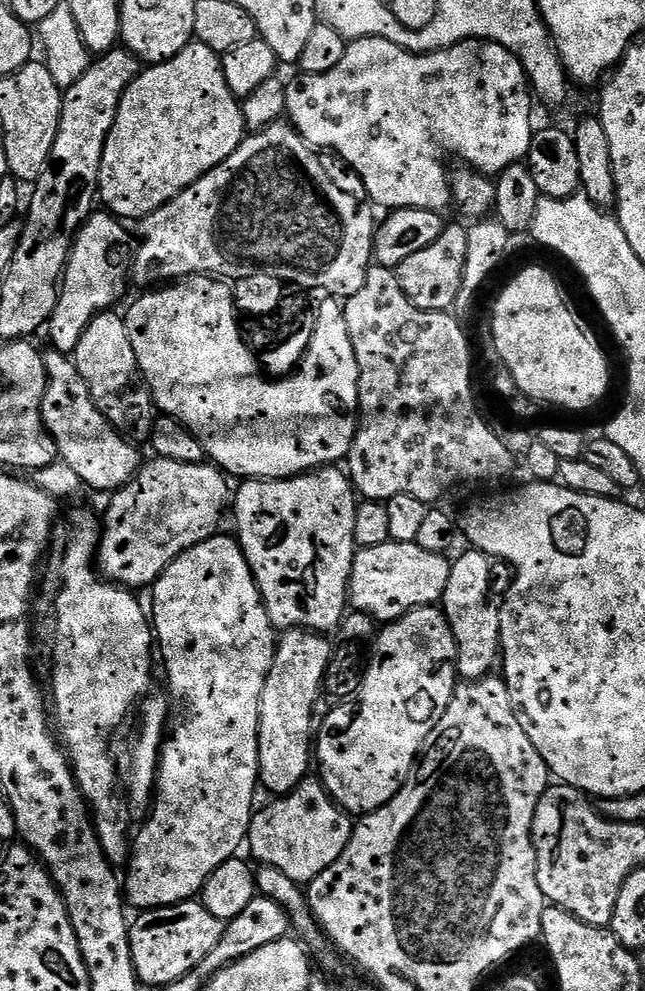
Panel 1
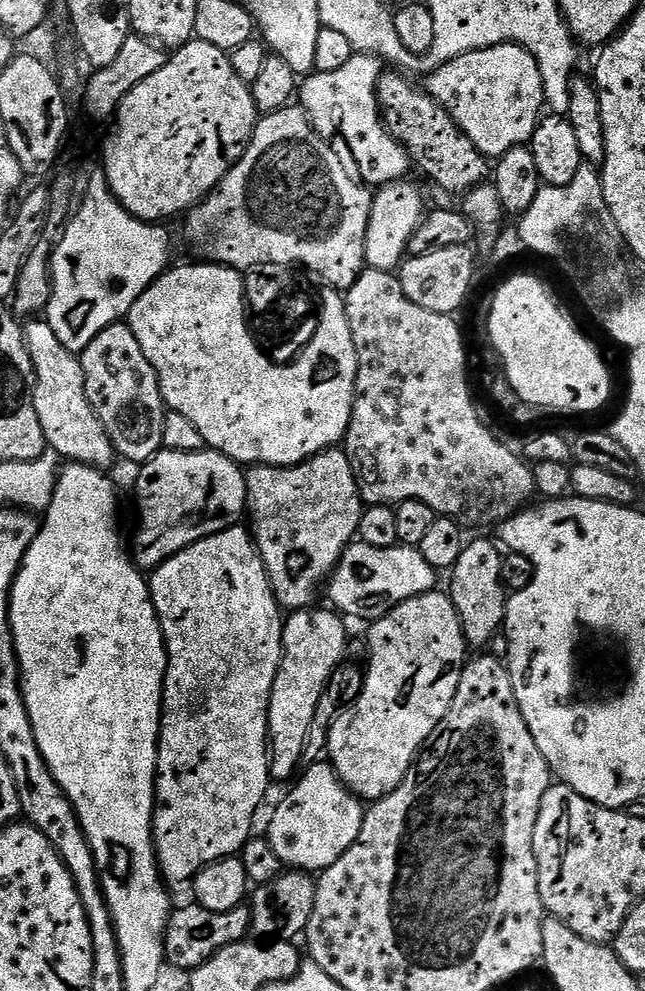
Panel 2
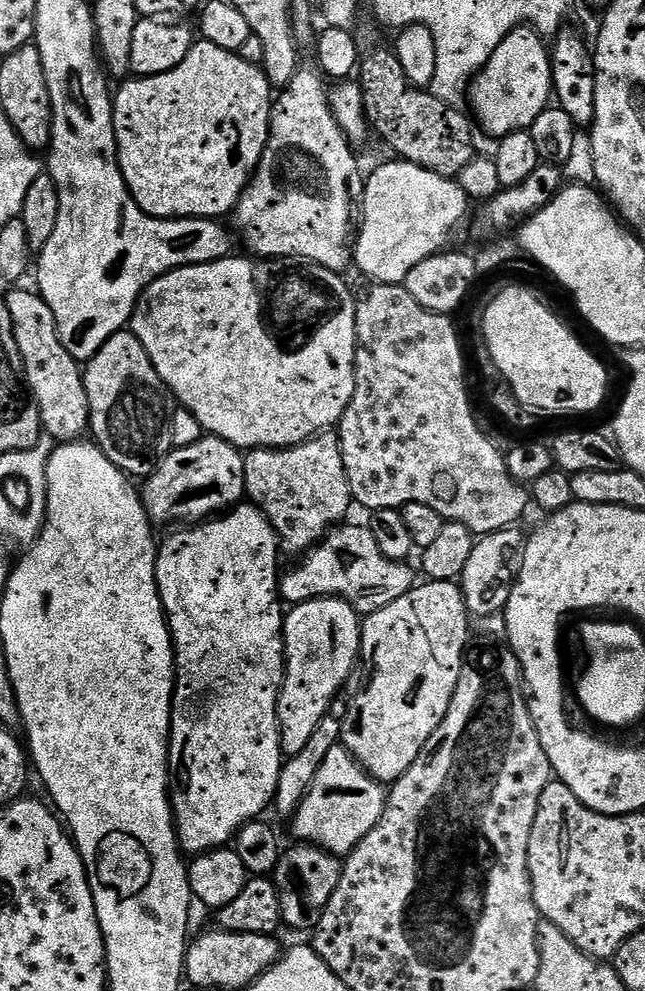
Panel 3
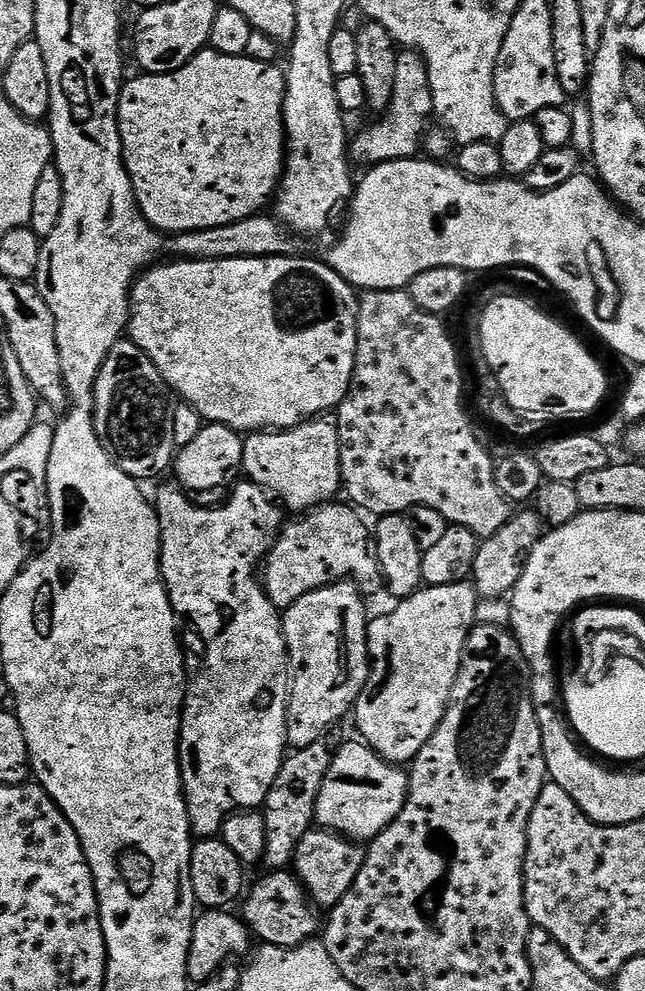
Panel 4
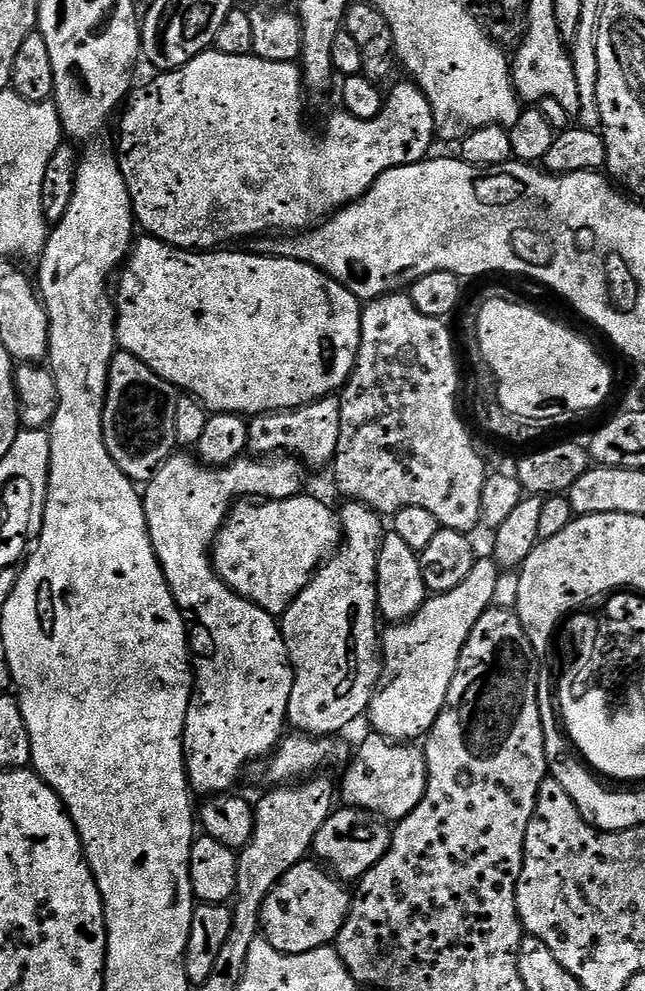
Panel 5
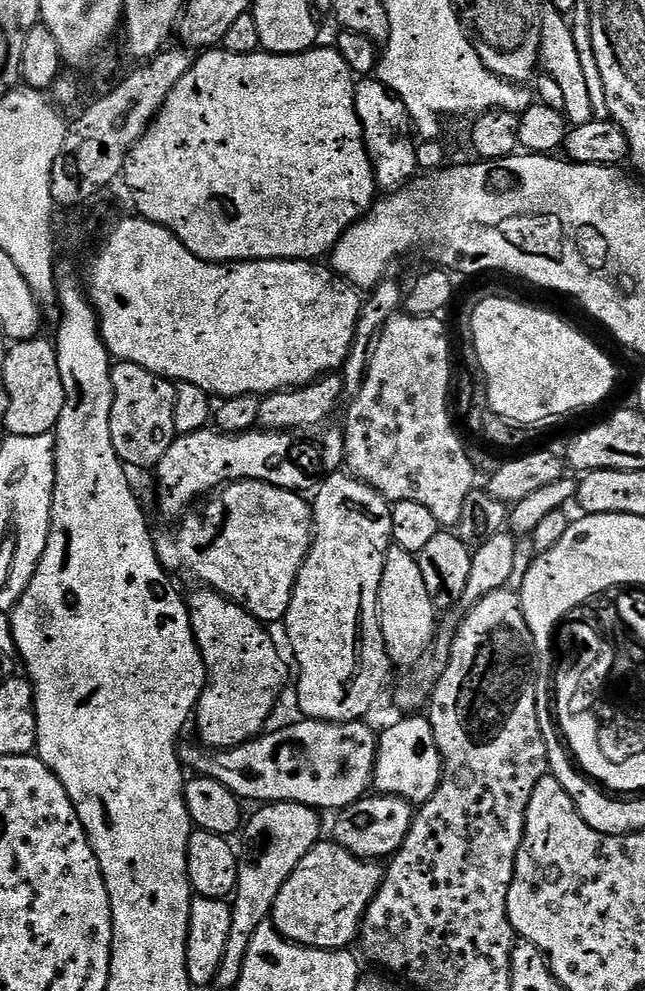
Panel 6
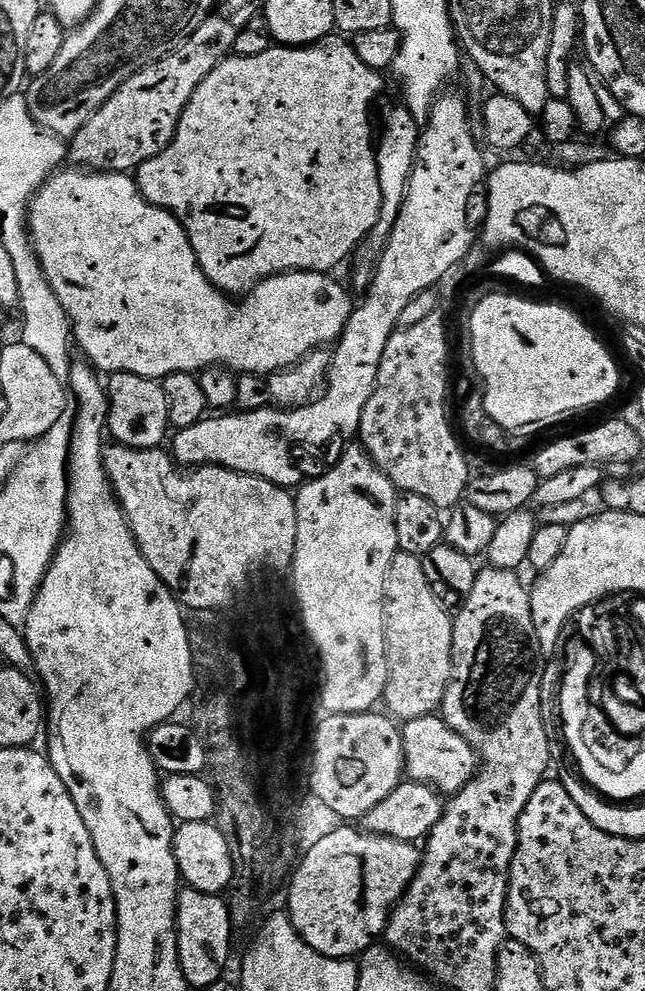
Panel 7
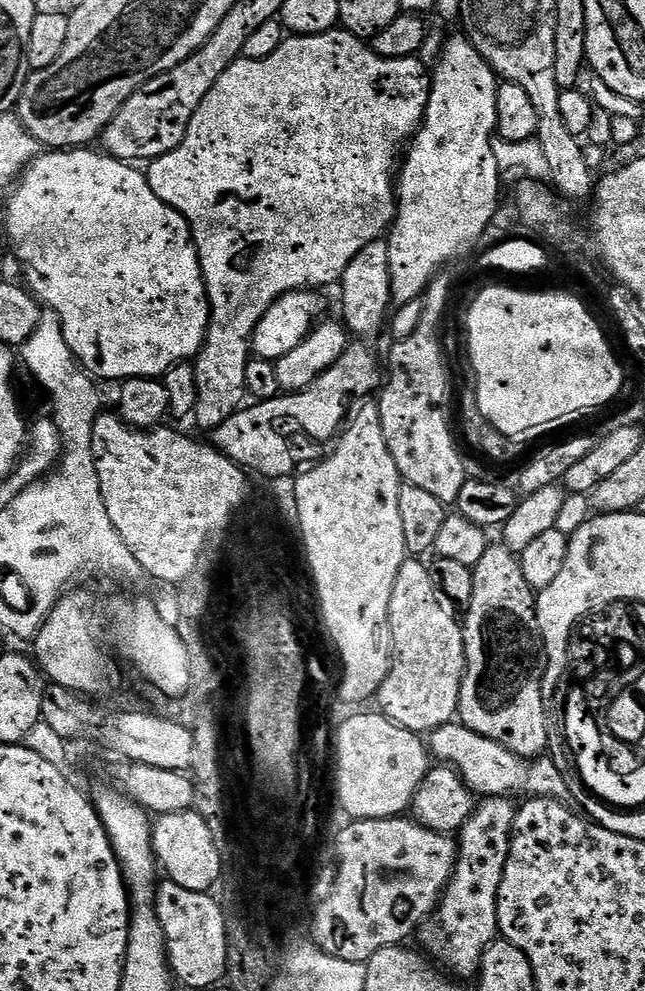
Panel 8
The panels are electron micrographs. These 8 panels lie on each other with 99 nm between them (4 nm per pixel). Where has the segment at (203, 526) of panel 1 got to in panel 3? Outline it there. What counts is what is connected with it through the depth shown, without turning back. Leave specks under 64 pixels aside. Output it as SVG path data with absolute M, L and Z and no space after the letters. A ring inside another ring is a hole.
M209 435L194 442L194 446L173 448L160 467L143 481L142 499L148 519L157 525L167 520L204 522L241 503L246 496L244 457L241 449Z

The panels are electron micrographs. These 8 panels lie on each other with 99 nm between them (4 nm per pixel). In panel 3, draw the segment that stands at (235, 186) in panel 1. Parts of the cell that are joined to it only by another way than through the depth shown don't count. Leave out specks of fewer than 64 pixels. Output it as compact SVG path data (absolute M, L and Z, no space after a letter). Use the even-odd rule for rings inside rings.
M304 66L294 74L288 87L275 97L268 123L268 145L258 162L256 173L244 187L234 209L235 231L238 236L240 231L253 257L297 256L300 260L321 264L328 274L344 274L354 264L354 244L350 239L354 232L352 192L363 193L364 180L360 176L360 164L352 153L353 145L338 126L332 107L328 105L329 89L324 88L324 84L325 77L319 71L311 72L308 66Z

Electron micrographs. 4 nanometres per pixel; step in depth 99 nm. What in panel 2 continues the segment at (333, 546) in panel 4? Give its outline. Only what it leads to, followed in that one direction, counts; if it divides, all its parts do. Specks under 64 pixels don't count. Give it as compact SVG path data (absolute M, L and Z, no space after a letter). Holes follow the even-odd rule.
M353 542L348 545L327 581L327 603L345 617L353 616L356 620L375 622L402 602L433 591L437 587L436 576L437 569L432 568L426 558L422 558L419 547L379 548Z

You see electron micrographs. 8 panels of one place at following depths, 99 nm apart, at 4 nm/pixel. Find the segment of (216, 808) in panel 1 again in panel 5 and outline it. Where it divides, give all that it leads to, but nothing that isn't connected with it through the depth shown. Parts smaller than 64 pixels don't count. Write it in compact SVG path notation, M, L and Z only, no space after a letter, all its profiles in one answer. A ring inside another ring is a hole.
M287 454L241 458L223 466L209 466L192 456L169 456L143 485L142 499L154 554L170 586L170 594L188 626L188 642L194 657L192 704L184 723L184 769L188 771L191 791L196 794L205 792L203 795L211 798L217 794L231 793L244 767L251 760L263 761L280 743L288 724L288 703L294 686L294 674L277 617L242 598L224 583L212 565L210 549L237 500L283 498L289 493L299 493L300 464Z

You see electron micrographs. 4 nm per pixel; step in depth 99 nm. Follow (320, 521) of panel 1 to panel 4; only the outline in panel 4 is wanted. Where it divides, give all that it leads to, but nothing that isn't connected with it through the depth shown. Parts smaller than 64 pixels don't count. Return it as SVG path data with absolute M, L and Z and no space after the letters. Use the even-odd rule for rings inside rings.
M331 415L317 416L293 428L250 432L243 442L243 475L248 475L245 477L259 488L272 494L277 492L279 503L284 503L292 514L310 512L341 495L340 435Z

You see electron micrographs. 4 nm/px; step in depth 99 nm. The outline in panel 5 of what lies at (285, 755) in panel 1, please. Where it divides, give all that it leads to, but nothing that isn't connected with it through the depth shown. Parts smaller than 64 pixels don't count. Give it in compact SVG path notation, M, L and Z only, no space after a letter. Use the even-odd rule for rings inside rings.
M355 502L345 503L345 508L339 509L340 527L342 529L343 540L339 548L324 561L316 570L312 581L296 595L296 601L284 611L282 617L282 631L284 641L286 642L286 650L288 657L292 663L292 672L294 674L294 686L290 694L290 702L288 703L288 724L291 725L297 733L307 734L309 736L332 736L340 734L347 724L352 724L356 719L363 717L368 711L368 703L372 697L372 691L376 688L376 683L380 680L380 670L382 667L382 632L378 627L376 629L376 620L378 621L378 609L376 607L376 555L380 549L380 541L386 535L386 524L382 521L381 513L372 511L364 504Z

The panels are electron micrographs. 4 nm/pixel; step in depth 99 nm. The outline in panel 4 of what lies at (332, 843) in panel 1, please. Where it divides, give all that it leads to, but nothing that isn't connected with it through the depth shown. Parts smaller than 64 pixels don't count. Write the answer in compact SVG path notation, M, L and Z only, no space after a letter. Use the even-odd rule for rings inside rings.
M356 738L342 745L327 766L326 782L318 790L316 803L315 823L319 827L339 832L353 842L370 842L398 818L408 797L408 772L403 767L389 764Z

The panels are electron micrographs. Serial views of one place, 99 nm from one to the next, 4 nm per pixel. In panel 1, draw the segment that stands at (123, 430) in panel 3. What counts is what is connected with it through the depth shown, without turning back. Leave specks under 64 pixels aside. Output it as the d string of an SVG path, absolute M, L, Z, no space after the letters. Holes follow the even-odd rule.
M116 310L100 312L86 326L74 353L76 369L82 374L82 382L90 390L94 406L110 423L119 430L121 436L133 442L151 441L152 431L158 419L158 409L152 400L152 391L144 382L140 372L134 346L130 346L128 321Z

